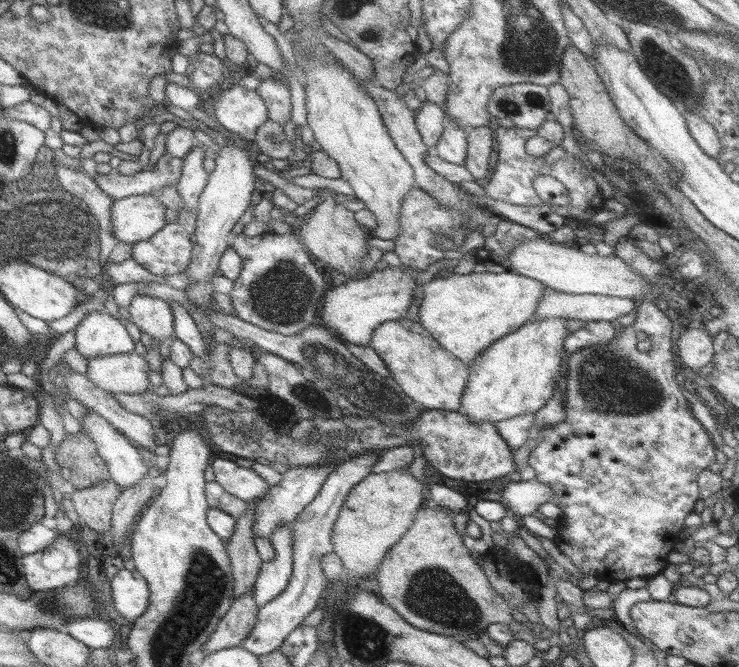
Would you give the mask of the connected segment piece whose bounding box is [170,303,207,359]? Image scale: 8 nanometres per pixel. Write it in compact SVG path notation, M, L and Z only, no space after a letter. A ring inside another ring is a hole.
M173 303L170 307L172 307L172 312L174 313L173 338L181 340L186 346L189 346L193 356L207 359L206 341L204 341L204 337L200 333L200 327L198 327L194 317L190 315L186 308L178 304Z

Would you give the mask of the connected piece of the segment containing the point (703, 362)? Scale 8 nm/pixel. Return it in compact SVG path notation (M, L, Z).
M686 323L678 338L678 358L687 370L697 374L701 368L710 364L714 354L713 340L708 332Z

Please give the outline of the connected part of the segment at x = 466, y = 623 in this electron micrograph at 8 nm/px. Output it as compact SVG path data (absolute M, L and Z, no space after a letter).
M426 504L414 518L408 531L394 544L384 556L374 577L380 586L382 602L393 608L408 624L417 630L436 635L448 636L462 643L468 639L476 639L485 632L489 624L508 624L514 630L525 630L522 624L515 622L512 608L506 599L494 590L483 568L472 558L472 554L464 545L463 536L454 528L454 514L448 510Z

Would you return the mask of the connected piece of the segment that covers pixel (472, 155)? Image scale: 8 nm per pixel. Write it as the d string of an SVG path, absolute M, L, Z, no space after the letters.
M478 126L467 132L467 156L464 166L477 182L490 172L489 162L494 134L494 126Z

